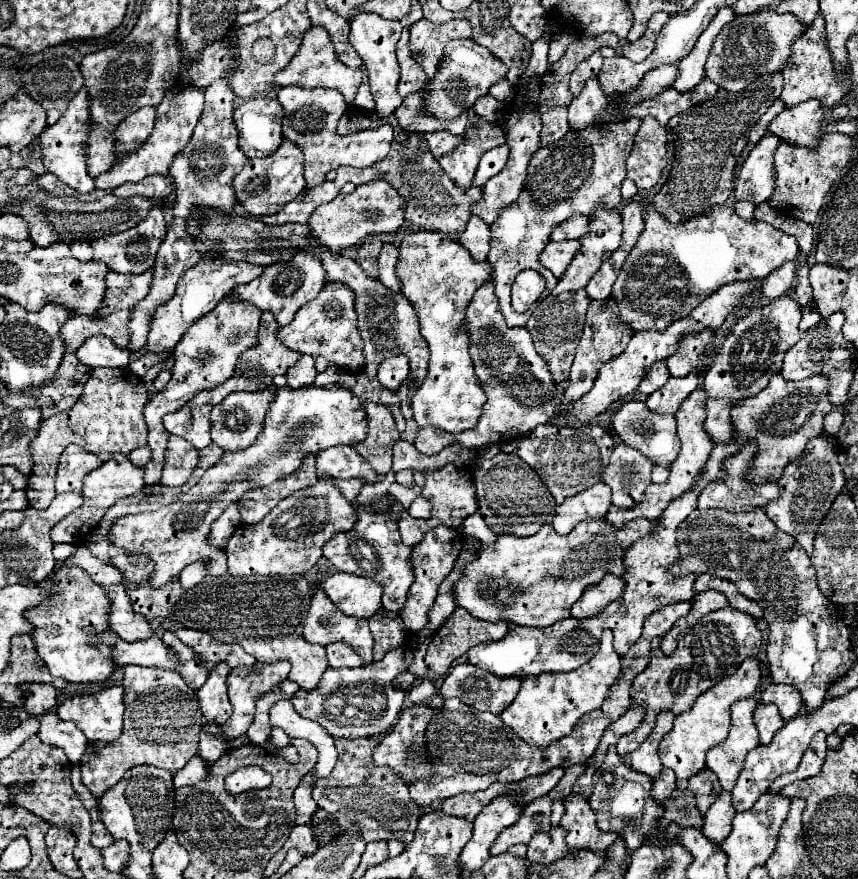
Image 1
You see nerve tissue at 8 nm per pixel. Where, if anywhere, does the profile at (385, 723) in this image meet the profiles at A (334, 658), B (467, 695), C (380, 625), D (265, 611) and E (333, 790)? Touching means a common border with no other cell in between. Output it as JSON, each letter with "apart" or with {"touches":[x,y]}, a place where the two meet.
{"A":{"touches":[346,667]},"B":"apart","C":{"touches":[388,652]},"D":{"touches":[317,684]},"E":{"touches":[356,738]}}

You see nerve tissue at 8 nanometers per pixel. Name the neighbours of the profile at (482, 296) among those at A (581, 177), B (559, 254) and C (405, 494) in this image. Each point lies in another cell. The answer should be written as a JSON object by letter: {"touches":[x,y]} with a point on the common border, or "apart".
{"A":{"touches":[501,310]},"B":"apart","C":"apart"}

